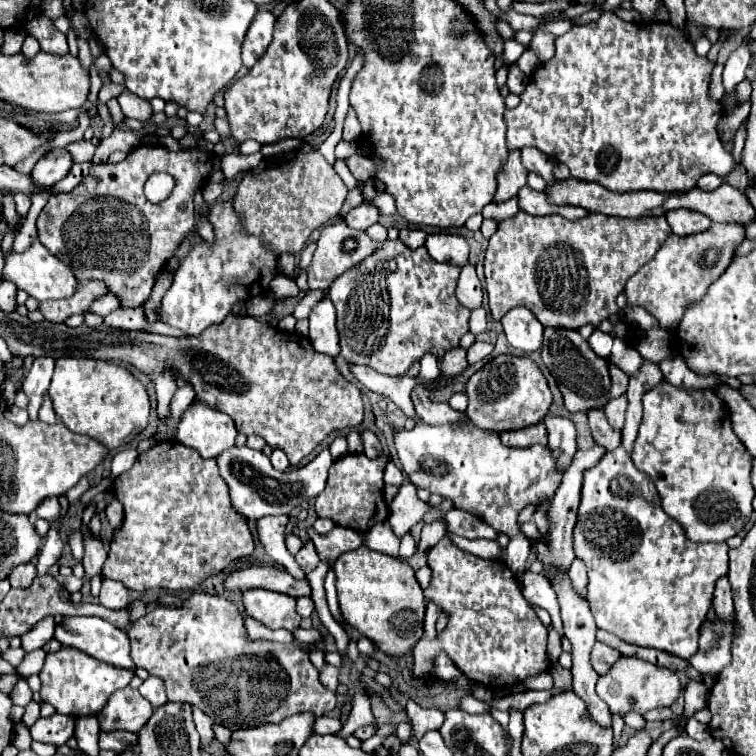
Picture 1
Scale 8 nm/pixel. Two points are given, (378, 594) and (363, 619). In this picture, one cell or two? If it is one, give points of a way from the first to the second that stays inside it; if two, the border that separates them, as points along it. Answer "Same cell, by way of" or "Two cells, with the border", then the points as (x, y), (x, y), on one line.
Same cell, by way of (360, 605)

